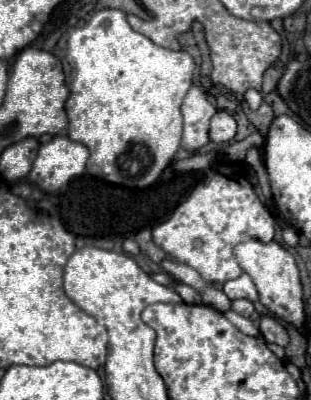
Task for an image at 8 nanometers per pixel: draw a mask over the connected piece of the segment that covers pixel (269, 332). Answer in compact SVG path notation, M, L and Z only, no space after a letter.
M261 315L261 333L265 335L265 339L269 343L275 343L275 345L281 345L281 347L285 347L289 343L287 329L273 315Z

